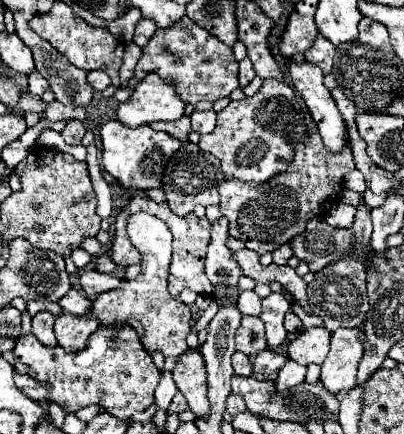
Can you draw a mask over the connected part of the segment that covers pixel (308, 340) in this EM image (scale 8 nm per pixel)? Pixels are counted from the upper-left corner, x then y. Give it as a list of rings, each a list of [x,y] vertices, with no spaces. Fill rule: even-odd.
[[[325,327],[303,329],[303,333],[289,343],[287,355],[299,365],[311,365],[311,363],[321,365],[329,353],[329,339],[331,333]]]

